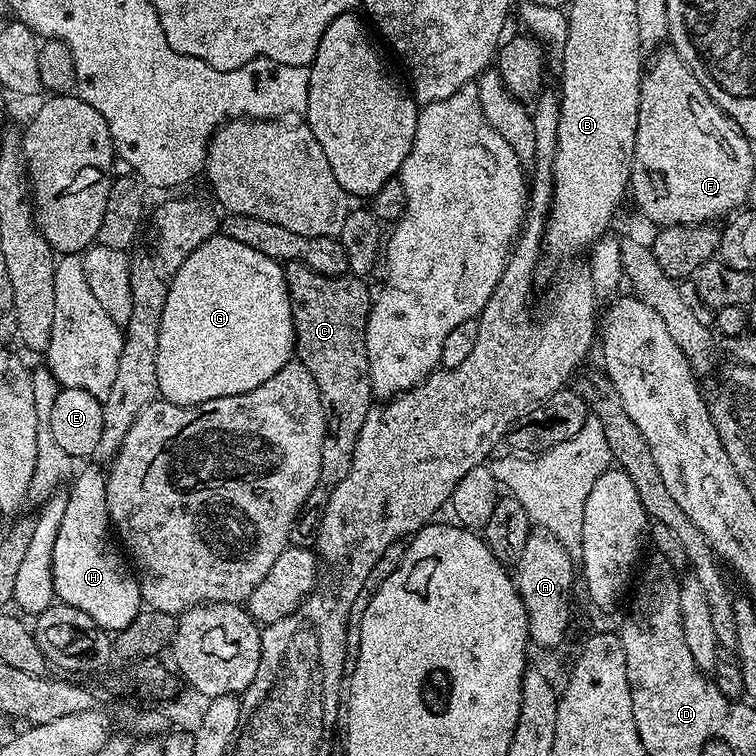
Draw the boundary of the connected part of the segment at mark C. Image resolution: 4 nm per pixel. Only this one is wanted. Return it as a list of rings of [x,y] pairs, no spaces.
[[[287,262],[283,269],[292,303],[292,325],[296,328],[294,352],[316,379],[315,388],[320,392],[328,418],[320,481],[318,486],[314,486],[306,505],[307,511],[298,524],[299,531],[312,534],[320,527],[321,509],[328,503],[328,495],[350,470],[362,422],[366,422],[366,414],[374,406],[366,354],[366,326],[374,296],[368,293],[365,281],[353,274],[323,276],[298,262]]]

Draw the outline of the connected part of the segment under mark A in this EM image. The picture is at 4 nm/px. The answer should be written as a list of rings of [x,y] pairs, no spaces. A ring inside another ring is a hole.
[[[532,530],[526,538],[525,545],[522,546],[521,560],[514,567],[514,579],[516,581],[516,589],[520,591],[520,597],[528,611],[528,634],[534,641],[535,647],[537,644],[540,648],[556,648],[563,642],[564,635],[568,632],[568,623],[572,620],[572,564],[574,568],[574,558],[562,546],[562,542],[558,542],[558,538],[554,538],[550,533],[543,530]]]

